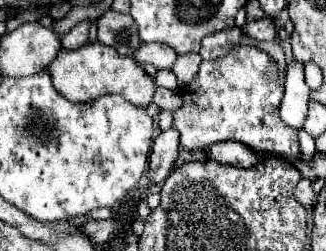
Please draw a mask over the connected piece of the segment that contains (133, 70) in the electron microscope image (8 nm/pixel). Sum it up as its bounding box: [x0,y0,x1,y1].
[49,43,155,107]

